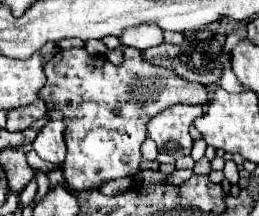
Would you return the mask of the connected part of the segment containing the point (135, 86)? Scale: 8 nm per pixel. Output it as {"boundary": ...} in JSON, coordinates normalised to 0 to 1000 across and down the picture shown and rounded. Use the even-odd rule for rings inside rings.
{"boundary":[[[483,218],[467,301],[436,301],[413,264],[351,264],[328,227],[228,227],[174,292],[166,329],[174,329],[181,384],[143,440],[151,458],[174,468],[181,505],[228,505],[243,523],[243,560],[259,579],[251,597],[259,727],[236,782],[274,884],[320,884],[351,866],[375,875],[405,838],[521,810],[537,792],[537,736],[544,736],[537,681],[568,634],[575,551],[660,486],[683,486],[683,477],[784,486],[807,458],[807,421],[792,394],[722,375],[660,319],[560,282],[544,236],[521,218]]]}

